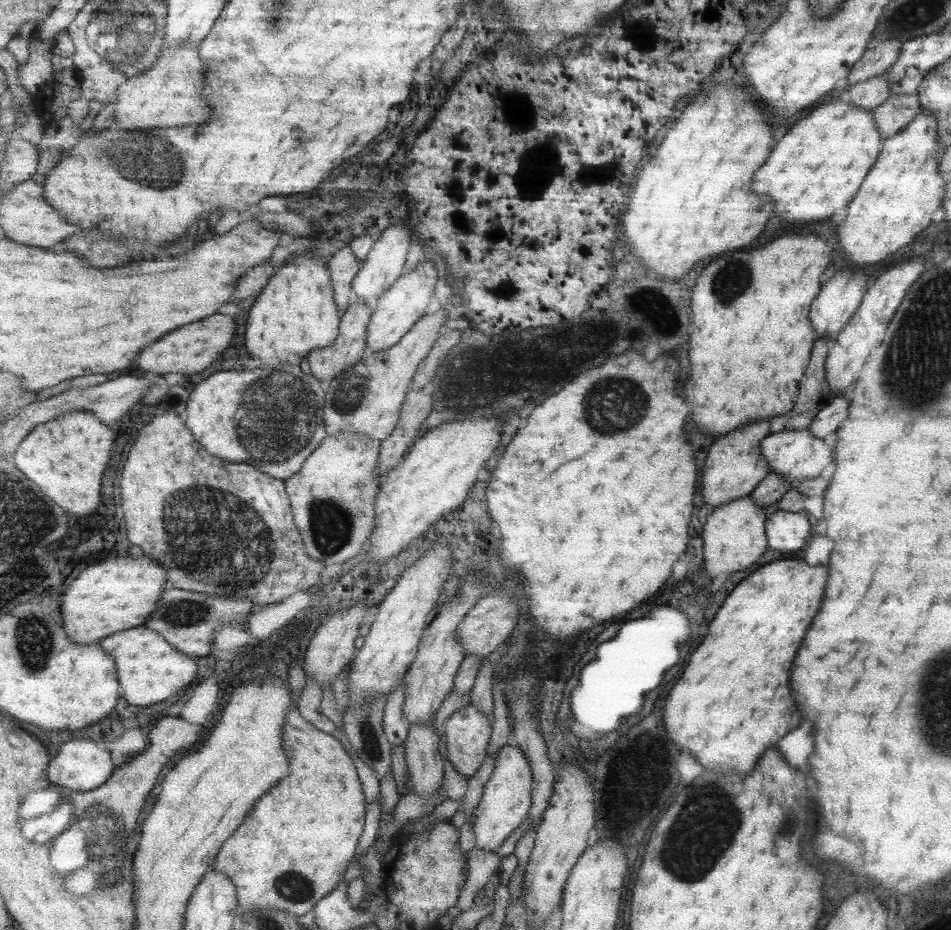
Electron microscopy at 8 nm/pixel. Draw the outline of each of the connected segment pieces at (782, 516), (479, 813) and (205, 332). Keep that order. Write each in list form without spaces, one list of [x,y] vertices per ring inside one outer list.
[[[777,509],[769,515],[765,530],[768,533],[768,545],[771,550],[797,552],[805,546],[805,538],[809,536],[811,528],[805,516]]]
[[[505,745],[495,758],[493,773],[485,784],[479,805],[475,808],[476,820],[471,823],[475,847],[496,852],[507,841],[508,836],[530,818],[533,781],[533,767],[524,750],[519,746]]]
[[[215,314],[209,322],[201,320],[189,326],[183,326],[179,330],[169,332],[165,338],[155,342],[153,346],[147,346],[145,352],[139,354],[139,366],[147,372],[157,372],[157,374],[171,374],[171,372],[183,372],[183,374],[197,374],[203,372],[207,366],[211,366],[219,354],[231,344],[235,336],[235,320],[233,316],[225,314]]]

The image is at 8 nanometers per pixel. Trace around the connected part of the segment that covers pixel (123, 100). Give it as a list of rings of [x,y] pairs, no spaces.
[[[181,46],[165,50],[161,62],[147,69],[141,76],[130,78],[119,90],[114,103],[114,122],[124,129],[191,127],[211,118],[210,104],[203,98],[205,64],[195,46]]]

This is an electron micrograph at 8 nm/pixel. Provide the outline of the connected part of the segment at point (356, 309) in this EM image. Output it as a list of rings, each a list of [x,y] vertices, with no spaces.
[[[355,300],[342,314],[340,333],[336,341],[332,345],[312,350],[309,354],[308,358],[312,366],[312,373],[325,382],[327,386],[331,385],[331,380],[335,380],[349,367],[355,366],[368,353],[369,325],[372,321],[373,309],[373,304]]]

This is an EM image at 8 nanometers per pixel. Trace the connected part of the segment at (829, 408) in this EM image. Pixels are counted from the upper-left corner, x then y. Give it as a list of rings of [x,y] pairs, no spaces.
[[[844,392],[833,396],[830,401],[813,417],[808,428],[813,436],[823,439],[829,432],[836,431],[839,423],[848,415],[849,403]]]

